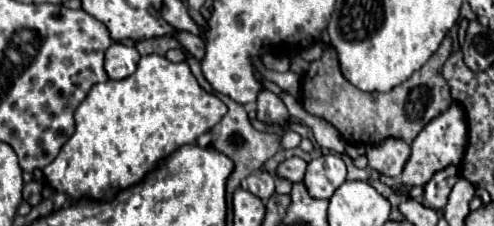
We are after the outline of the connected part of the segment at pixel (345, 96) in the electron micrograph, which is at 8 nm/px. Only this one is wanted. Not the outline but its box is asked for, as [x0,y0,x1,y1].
[300,35,452,145]

